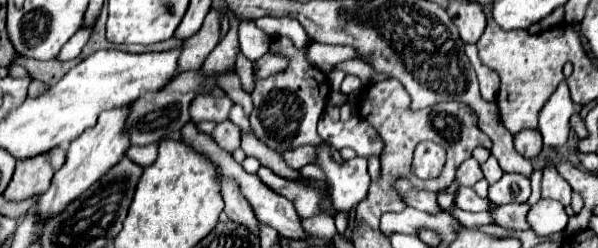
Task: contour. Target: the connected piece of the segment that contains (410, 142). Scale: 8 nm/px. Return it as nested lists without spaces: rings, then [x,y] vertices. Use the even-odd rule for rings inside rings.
[[[388,79],[388,81],[380,81],[380,83],[374,83],[364,101],[360,103],[360,115],[378,131],[378,135],[382,137],[384,141],[384,153],[380,155],[380,179],[378,181],[372,181],[370,183],[370,191],[368,191],[368,197],[364,201],[360,201],[360,205],[354,209],[354,213],[364,219],[372,229],[378,229],[378,223],[380,223],[380,217],[388,211],[402,211],[406,209],[404,201],[400,201],[400,197],[392,191],[392,183],[400,177],[406,177],[410,179],[418,189],[424,189],[424,191],[434,191],[434,193],[440,193],[444,189],[448,189],[454,181],[454,177],[448,177],[448,173],[442,173],[440,177],[436,179],[430,179],[430,181],[422,181],[418,179],[412,169],[410,169],[410,163],[412,163],[412,155],[414,155],[414,149],[420,141],[434,141],[438,145],[442,145],[446,151],[448,151],[448,157],[446,157],[446,165],[444,169],[450,169],[450,171],[456,171],[456,167],[466,161],[472,151],[476,147],[486,147],[486,149],[492,149],[492,141],[488,135],[484,135],[478,127],[476,127],[476,115],[464,105],[464,103],[440,103],[440,105],[430,105],[430,107],[424,107],[424,109],[410,109],[410,97],[406,93],[406,89],[400,85],[400,81],[396,79]]]

